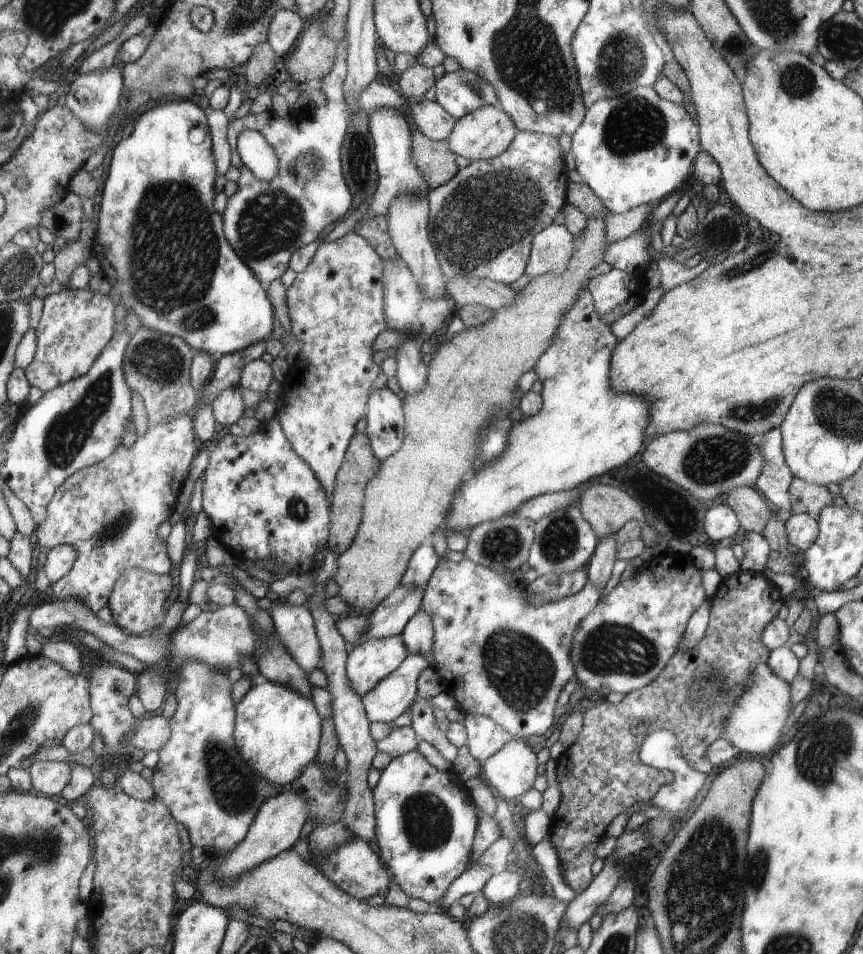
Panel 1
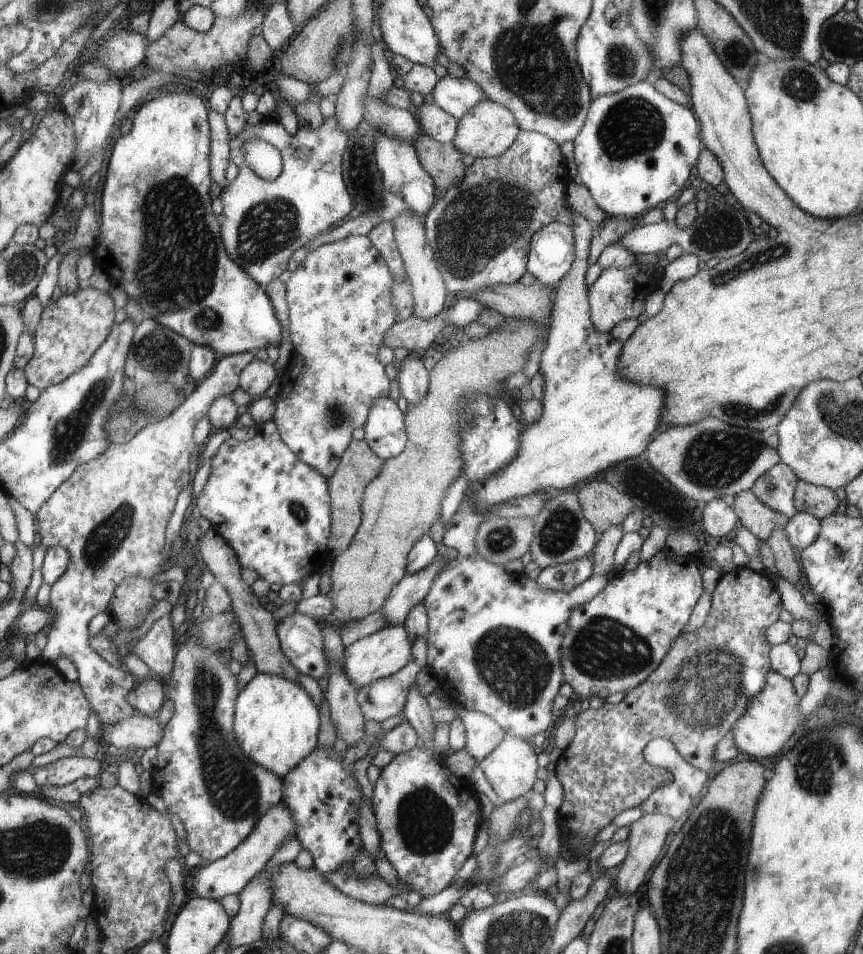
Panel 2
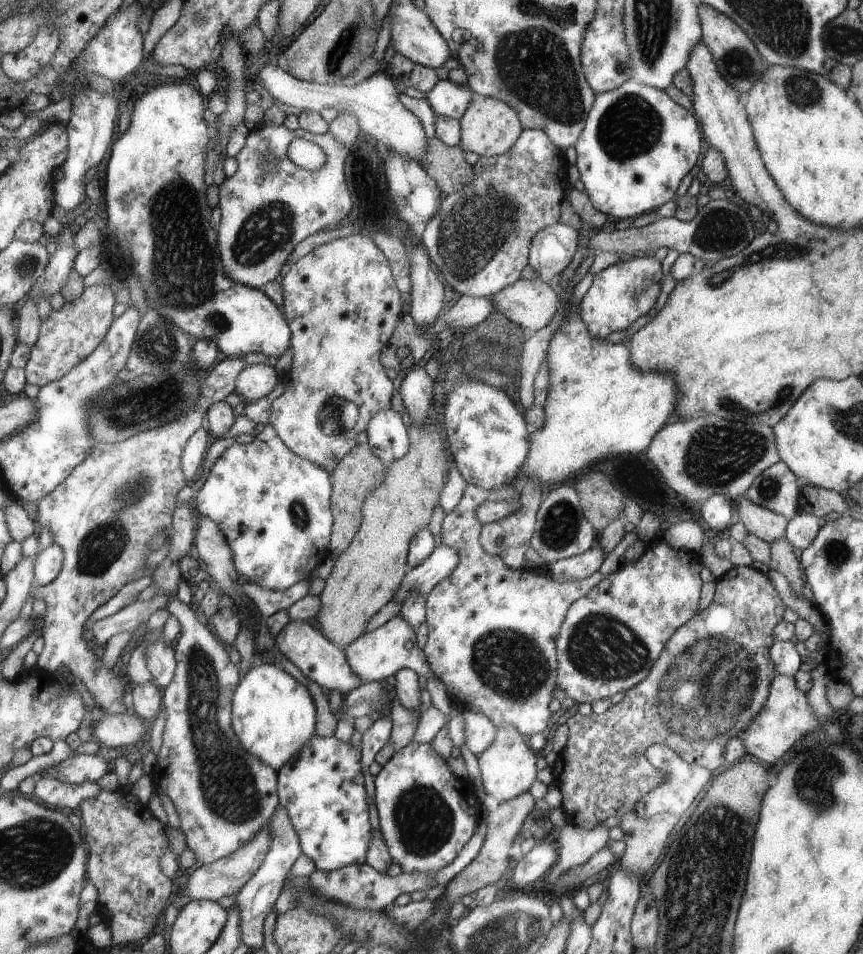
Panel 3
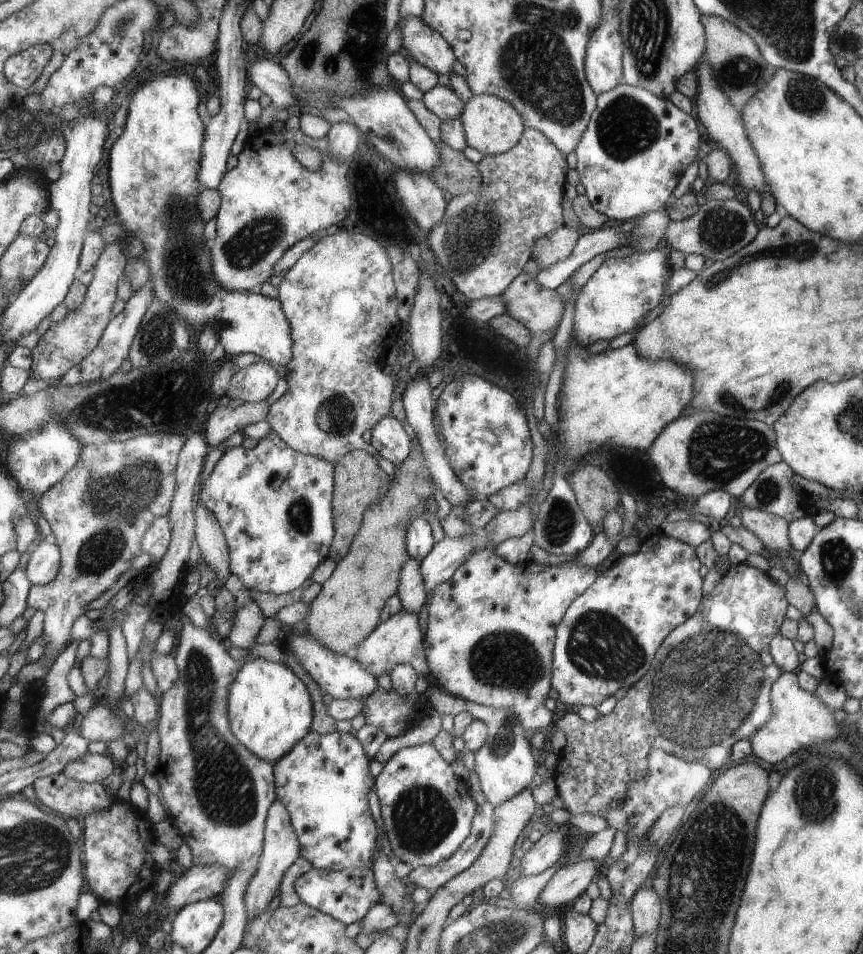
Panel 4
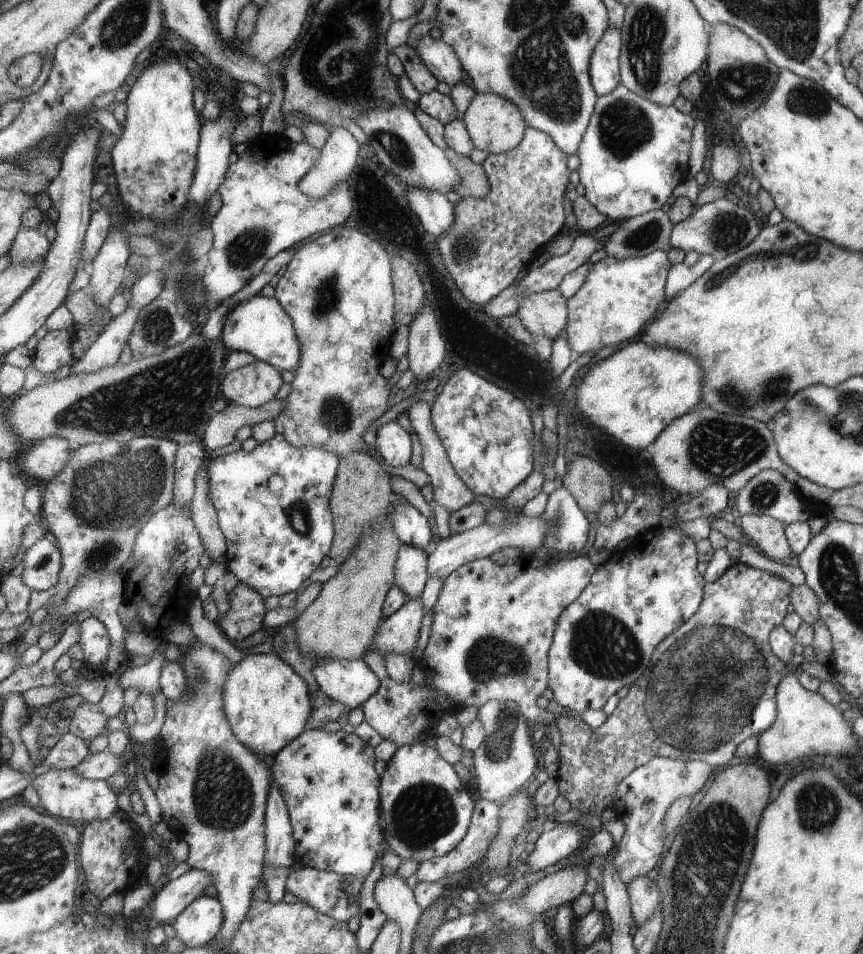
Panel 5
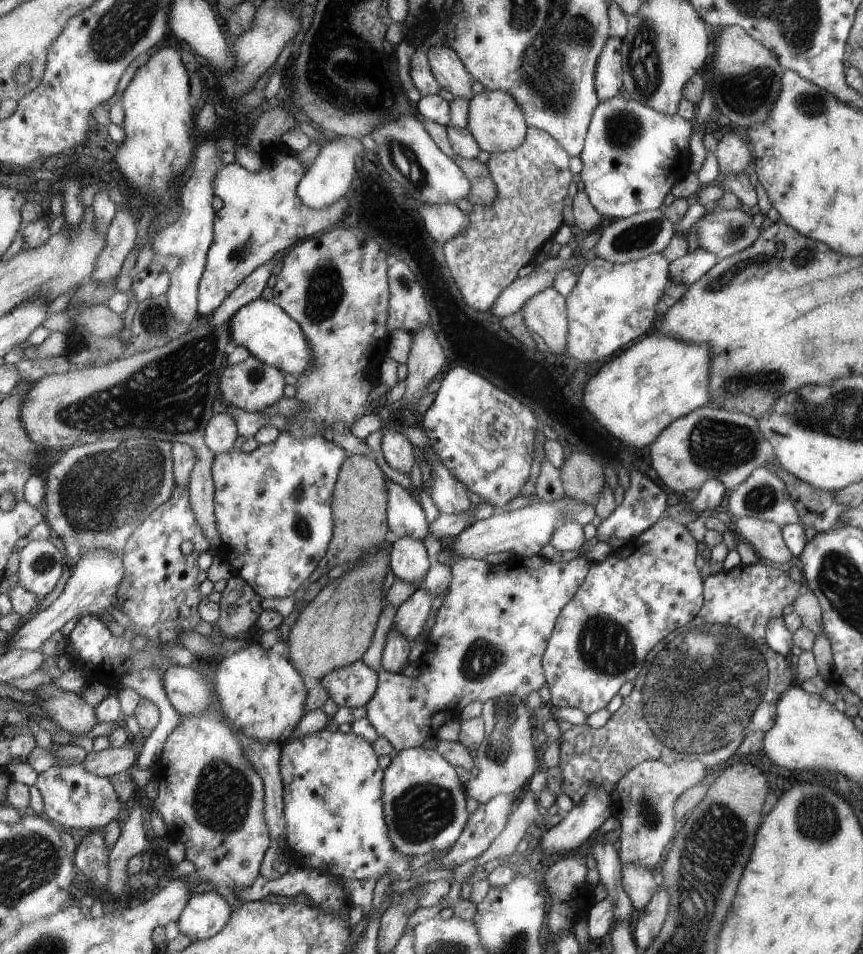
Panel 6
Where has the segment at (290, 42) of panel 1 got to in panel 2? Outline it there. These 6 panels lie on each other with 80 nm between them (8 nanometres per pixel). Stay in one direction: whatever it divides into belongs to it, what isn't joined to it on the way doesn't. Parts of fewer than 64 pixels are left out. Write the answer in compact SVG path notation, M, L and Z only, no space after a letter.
M277 3L268 8L261 23L260 32L271 50L281 48L283 42L291 38L295 25L291 20L285 3Z

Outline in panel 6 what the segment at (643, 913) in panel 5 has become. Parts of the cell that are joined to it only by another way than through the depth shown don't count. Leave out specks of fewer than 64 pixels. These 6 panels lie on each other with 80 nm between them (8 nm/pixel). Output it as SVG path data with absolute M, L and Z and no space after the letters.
M632 862L621 865L621 884L631 904L637 911L643 910L649 899L657 892L657 876L651 876L649 869Z

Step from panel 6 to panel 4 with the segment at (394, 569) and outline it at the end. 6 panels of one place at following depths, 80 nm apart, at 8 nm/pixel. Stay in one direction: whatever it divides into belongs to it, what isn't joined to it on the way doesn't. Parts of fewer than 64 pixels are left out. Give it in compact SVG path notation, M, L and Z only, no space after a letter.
M408 557L401 565L399 588L395 594L400 600L401 609L417 615L426 603L425 594L424 582L420 574L420 561Z

